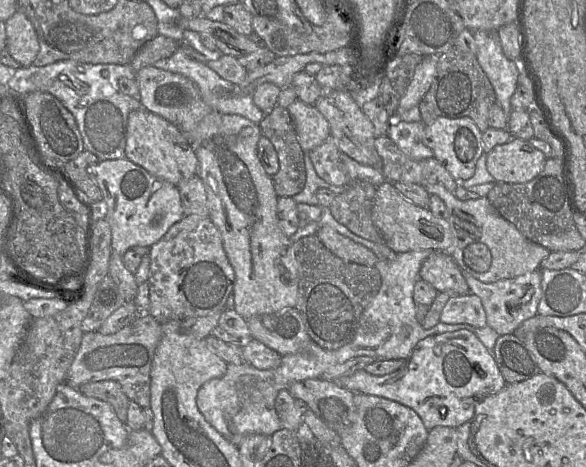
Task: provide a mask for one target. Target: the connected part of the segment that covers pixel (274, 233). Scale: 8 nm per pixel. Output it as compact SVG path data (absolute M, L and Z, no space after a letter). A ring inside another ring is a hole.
M211 111L208 115L206 115L189 135L189 140L192 143L192 148L195 151L195 154L198 159L198 175L203 182L207 196L207 207L209 211L208 217L214 223L214 225L221 234L223 248L225 250L228 261L234 270L234 309L239 315L241 315L246 320L254 316L276 313L286 308L295 308L298 292L298 270L296 259L293 253L293 243L282 232L282 230L279 227L277 217L278 197L275 193L273 180L272 177L265 172L257 155L257 144L261 136L262 133L258 124L255 124L249 119L242 117L240 115L223 114L217 111ZM208 175L211 175L217 181L218 192L214 192L209 186Z

